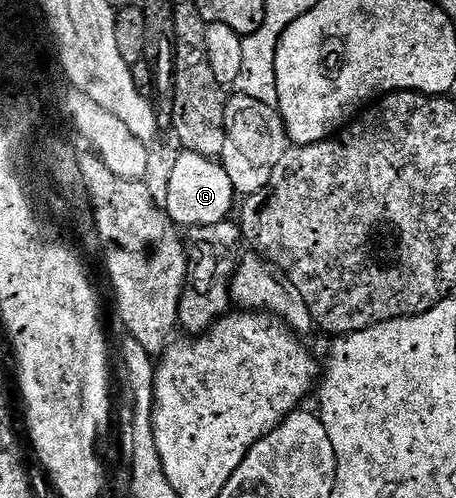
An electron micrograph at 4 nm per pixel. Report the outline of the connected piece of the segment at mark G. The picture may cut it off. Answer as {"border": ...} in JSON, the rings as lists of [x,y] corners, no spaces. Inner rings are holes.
{"border":[[[188,151],[180,155],[182,157],[174,163],[169,173],[169,190],[165,193],[165,201],[163,197],[163,208],[174,225],[191,230],[226,220],[232,214],[229,212],[233,209],[235,194],[220,160]]]}

